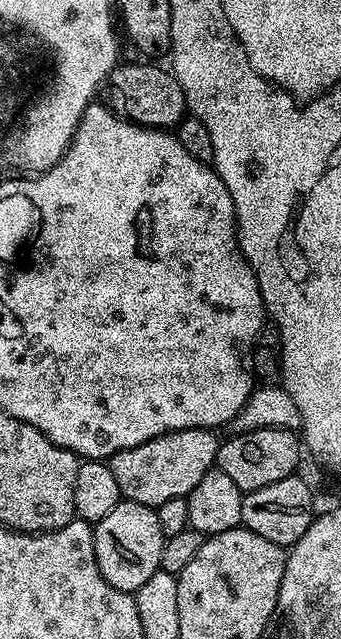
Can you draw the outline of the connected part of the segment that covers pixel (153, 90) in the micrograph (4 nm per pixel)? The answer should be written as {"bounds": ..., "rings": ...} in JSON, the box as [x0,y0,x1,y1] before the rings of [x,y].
{"bounds":[107,62,186,129],"rings":[[[156,62],[125,63],[114,67],[107,80],[109,99],[107,103],[118,115],[140,123],[142,127],[173,129],[182,119],[186,118],[185,90],[173,75],[172,70],[156,67]]]}

